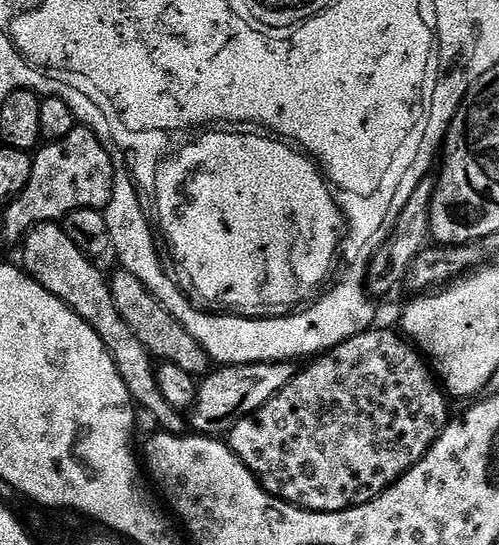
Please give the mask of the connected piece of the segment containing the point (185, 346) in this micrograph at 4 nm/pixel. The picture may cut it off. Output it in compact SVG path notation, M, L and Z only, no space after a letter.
M117 268L109 278L109 287L115 300L115 308L119 308L119 316L127 320L127 326L135 332L135 336L139 336L139 342L154 359L179 364L183 372L194 376L209 374L209 353L201 347L199 340L195 340L195 336L191 336L191 332L187 332L187 328L183 328L183 324L179 324L179 320L175 320L173 313L141 283L139 276L124 268Z

